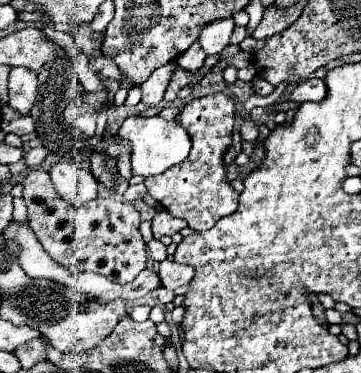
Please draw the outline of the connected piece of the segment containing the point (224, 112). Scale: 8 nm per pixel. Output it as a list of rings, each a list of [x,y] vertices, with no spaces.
[[[213,93],[201,99],[193,99],[177,115],[177,121],[191,133],[193,147],[189,157],[167,169],[163,175],[147,177],[145,185],[171,215],[181,217],[193,231],[211,229],[221,217],[237,211],[239,193],[225,179],[223,155],[231,147],[233,123],[235,123],[235,101],[225,93]]]

